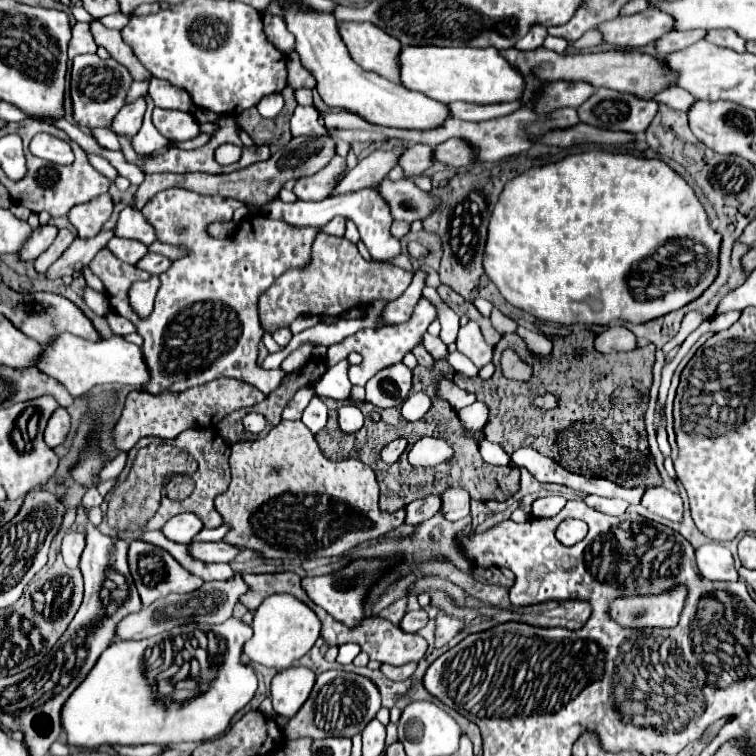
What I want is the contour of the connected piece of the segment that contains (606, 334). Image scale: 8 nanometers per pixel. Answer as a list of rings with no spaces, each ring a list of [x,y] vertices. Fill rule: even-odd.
[[[609,325],[595,339],[595,349],[601,353],[633,351],[637,347],[637,337],[625,325]]]

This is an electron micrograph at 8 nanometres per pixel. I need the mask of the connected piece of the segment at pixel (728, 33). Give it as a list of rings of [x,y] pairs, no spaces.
[[[711,29],[711,31],[707,31],[705,41],[713,43],[713,45],[719,45],[719,47],[735,49],[735,51],[739,51],[739,53],[745,51],[745,39],[739,37],[739,35],[737,35],[735,31],[731,31],[731,29],[723,29],[723,31]]]

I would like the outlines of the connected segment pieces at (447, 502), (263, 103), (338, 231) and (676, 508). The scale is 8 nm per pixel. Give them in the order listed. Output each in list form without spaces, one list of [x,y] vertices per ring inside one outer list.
[[[451,487],[441,495],[441,515],[449,521],[457,521],[469,515],[469,493],[461,487]]]
[[[269,95],[267,99],[261,99],[259,105],[259,115],[265,119],[277,119],[281,109],[283,109],[283,97],[281,95]]]
[[[333,219],[322,228],[323,233],[327,235],[335,235],[335,237],[343,237],[345,233],[345,221],[343,219]]]
[[[653,487],[647,489],[643,495],[641,505],[649,509],[655,515],[667,517],[671,521],[681,521],[683,519],[683,501],[677,493],[665,489],[665,487]]]

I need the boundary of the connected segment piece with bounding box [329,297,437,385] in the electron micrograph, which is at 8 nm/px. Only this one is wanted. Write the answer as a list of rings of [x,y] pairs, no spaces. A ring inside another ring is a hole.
[[[421,297],[407,323],[385,325],[385,327],[379,327],[379,329],[361,329],[355,335],[349,335],[347,339],[343,339],[341,343],[333,343],[329,347],[353,347],[353,351],[363,355],[363,385],[365,385],[373,375],[377,375],[377,371],[381,371],[381,369],[385,369],[393,363],[399,363],[405,357],[405,353],[409,353],[413,347],[421,345],[423,333],[427,331],[429,323],[435,317],[437,317],[435,307],[425,297]]]

